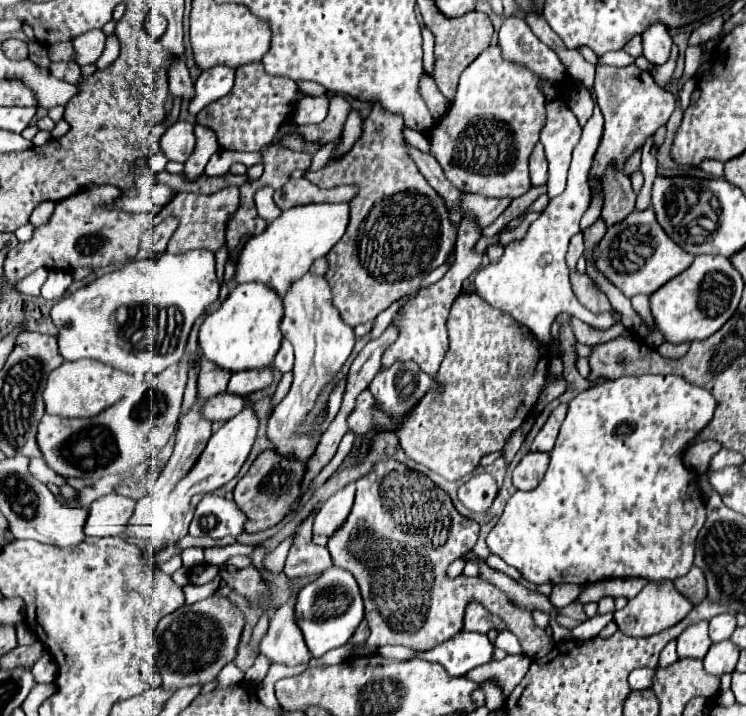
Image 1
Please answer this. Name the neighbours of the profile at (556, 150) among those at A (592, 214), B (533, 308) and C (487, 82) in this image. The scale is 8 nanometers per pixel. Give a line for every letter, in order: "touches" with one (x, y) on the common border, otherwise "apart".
A: apart
B: touches (569, 164)
C: touches (545, 121)

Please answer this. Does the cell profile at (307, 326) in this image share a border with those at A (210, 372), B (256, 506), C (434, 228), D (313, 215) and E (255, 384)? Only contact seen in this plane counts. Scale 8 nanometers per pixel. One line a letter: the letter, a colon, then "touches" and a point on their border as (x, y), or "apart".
A: apart
B: touches (286, 458)
C: touches (334, 305)
D: touches (293, 280)
E: apart

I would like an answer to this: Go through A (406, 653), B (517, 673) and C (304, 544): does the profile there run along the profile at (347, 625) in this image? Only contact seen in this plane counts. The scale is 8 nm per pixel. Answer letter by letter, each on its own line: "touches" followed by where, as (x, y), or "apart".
A: apart
B: touches (357, 583)
C: touches (323, 570)

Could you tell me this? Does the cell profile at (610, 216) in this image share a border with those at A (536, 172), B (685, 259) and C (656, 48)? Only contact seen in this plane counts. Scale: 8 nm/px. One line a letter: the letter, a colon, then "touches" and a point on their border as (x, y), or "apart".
A: apart
B: touches (623, 220)
C: apart

